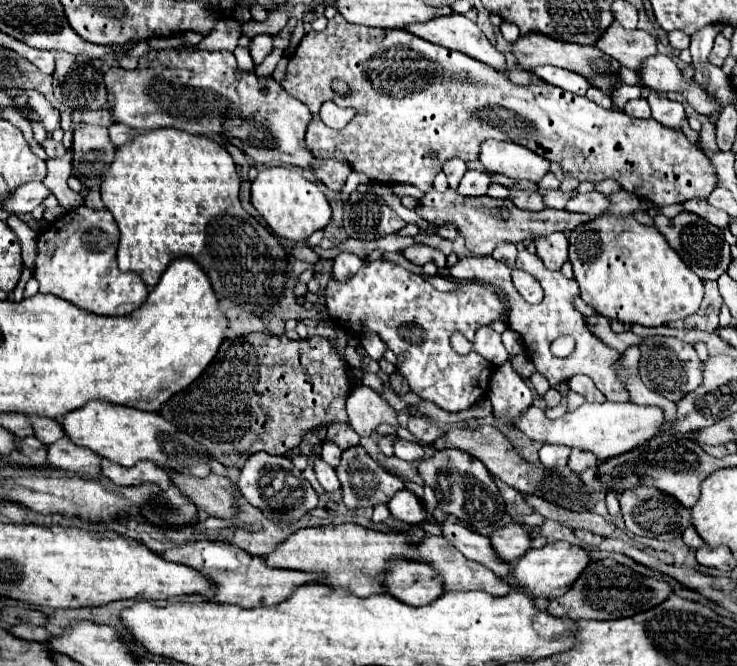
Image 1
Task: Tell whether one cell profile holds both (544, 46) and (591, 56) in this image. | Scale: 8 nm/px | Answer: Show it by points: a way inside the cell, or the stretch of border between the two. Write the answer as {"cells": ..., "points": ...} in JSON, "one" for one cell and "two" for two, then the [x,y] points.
{"cells":"one","points":[[568,55]]}

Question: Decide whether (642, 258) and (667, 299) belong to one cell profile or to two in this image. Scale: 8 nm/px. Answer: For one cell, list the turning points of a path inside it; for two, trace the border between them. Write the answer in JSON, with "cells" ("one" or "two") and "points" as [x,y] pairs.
{"cells":"one","points":[[654,285]]}

